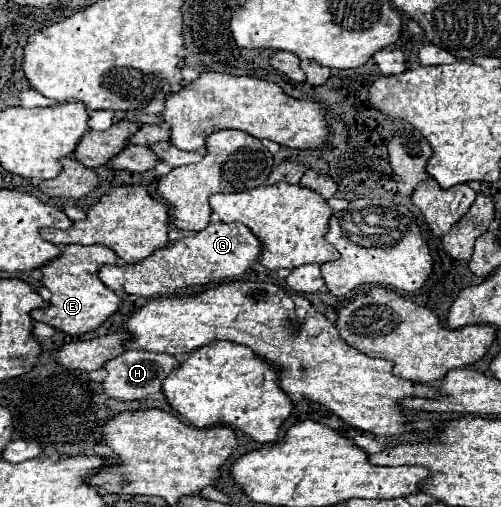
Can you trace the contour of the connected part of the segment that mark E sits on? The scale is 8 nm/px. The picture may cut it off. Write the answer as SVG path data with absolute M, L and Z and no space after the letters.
M103 245L63 247L59 257L45 263L45 267L39 267L43 275L41 285L47 287L53 295L49 305L43 309L35 309L31 317L69 335L83 335L87 331L97 329L121 305L121 297L117 297L109 287L105 287L97 277L97 269L105 263L117 263L117 255L109 251L109 247Z

